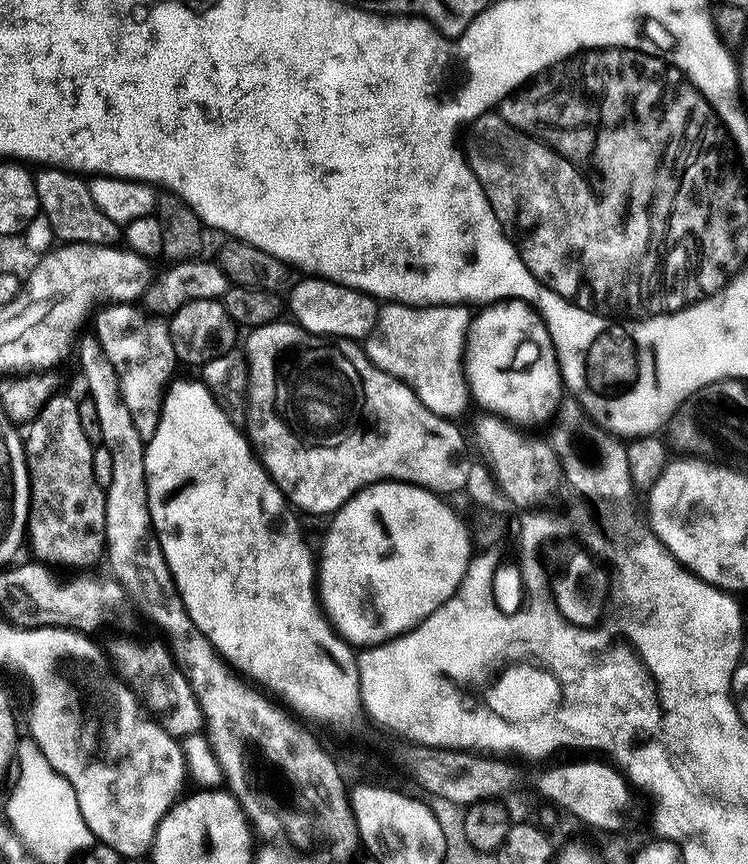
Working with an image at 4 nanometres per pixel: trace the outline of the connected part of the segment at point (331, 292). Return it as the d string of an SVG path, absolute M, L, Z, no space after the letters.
M305 277L288 297L290 312L301 327L320 335L344 336L348 339L365 337L375 325L378 314L377 301L356 288L330 283L319 277Z

